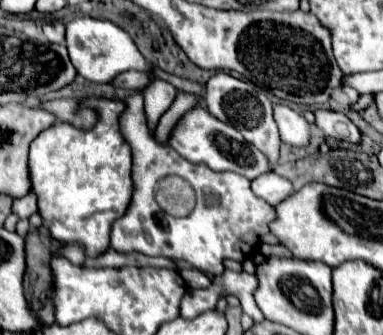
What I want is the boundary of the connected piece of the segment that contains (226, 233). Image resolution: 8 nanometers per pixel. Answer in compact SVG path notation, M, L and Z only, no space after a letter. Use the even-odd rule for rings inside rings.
M141 92L129 96L125 104L127 110L125 114L121 114L119 126L123 138L133 148L135 194L125 216L113 222L110 247L115 252L141 252L147 256L167 256L175 260L185 260L201 272L219 276L225 270L225 258L243 262L261 244L281 244L269 230L269 224L277 218L275 208L251 192L247 178L241 178L233 172L215 172L205 164L191 164L169 144L157 142L155 134L147 126ZM169 174L177 174L193 182L197 204L193 212L185 218L165 214L155 200L157 182Z

